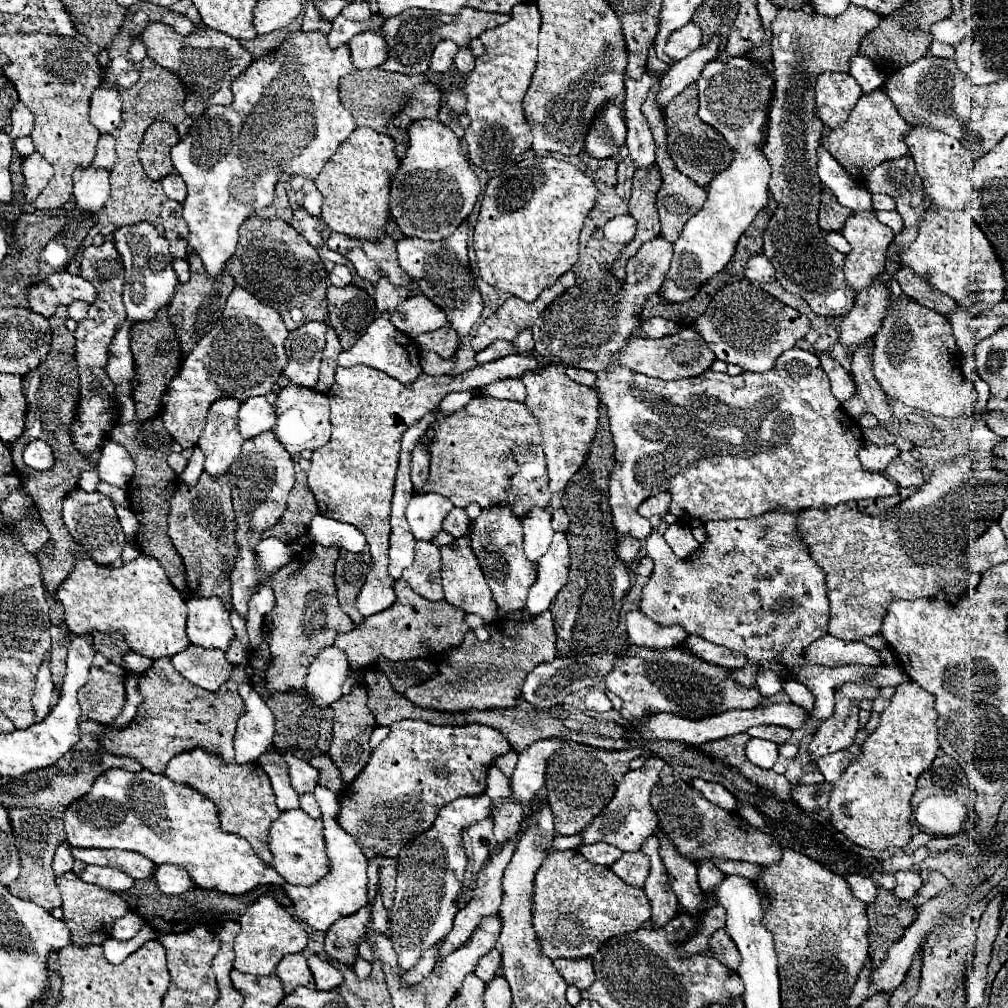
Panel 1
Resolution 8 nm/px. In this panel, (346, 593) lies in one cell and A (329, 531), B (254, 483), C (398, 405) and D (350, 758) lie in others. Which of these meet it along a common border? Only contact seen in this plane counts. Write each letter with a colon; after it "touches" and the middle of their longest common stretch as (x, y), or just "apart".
A: touches (349, 551)
B: apart
C: touches (359, 591)
D: apart

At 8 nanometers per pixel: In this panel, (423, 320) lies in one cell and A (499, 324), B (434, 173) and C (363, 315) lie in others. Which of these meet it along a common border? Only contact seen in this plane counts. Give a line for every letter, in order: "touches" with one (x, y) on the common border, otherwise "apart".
A: apart
B: apart
C: apart

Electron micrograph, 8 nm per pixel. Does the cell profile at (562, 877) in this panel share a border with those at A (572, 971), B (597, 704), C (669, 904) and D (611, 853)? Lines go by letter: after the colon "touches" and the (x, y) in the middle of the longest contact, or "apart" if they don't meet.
A: touches (571, 958)
B: apart
C: touches (650, 905)
D: touches (589, 861)

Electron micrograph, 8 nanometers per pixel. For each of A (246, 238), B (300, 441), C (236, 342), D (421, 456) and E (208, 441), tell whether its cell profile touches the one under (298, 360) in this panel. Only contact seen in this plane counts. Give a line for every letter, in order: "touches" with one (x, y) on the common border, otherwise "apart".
A: touches (307, 321)
B: touches (301, 385)
C: touches (285, 353)
D: apart
E: apart

